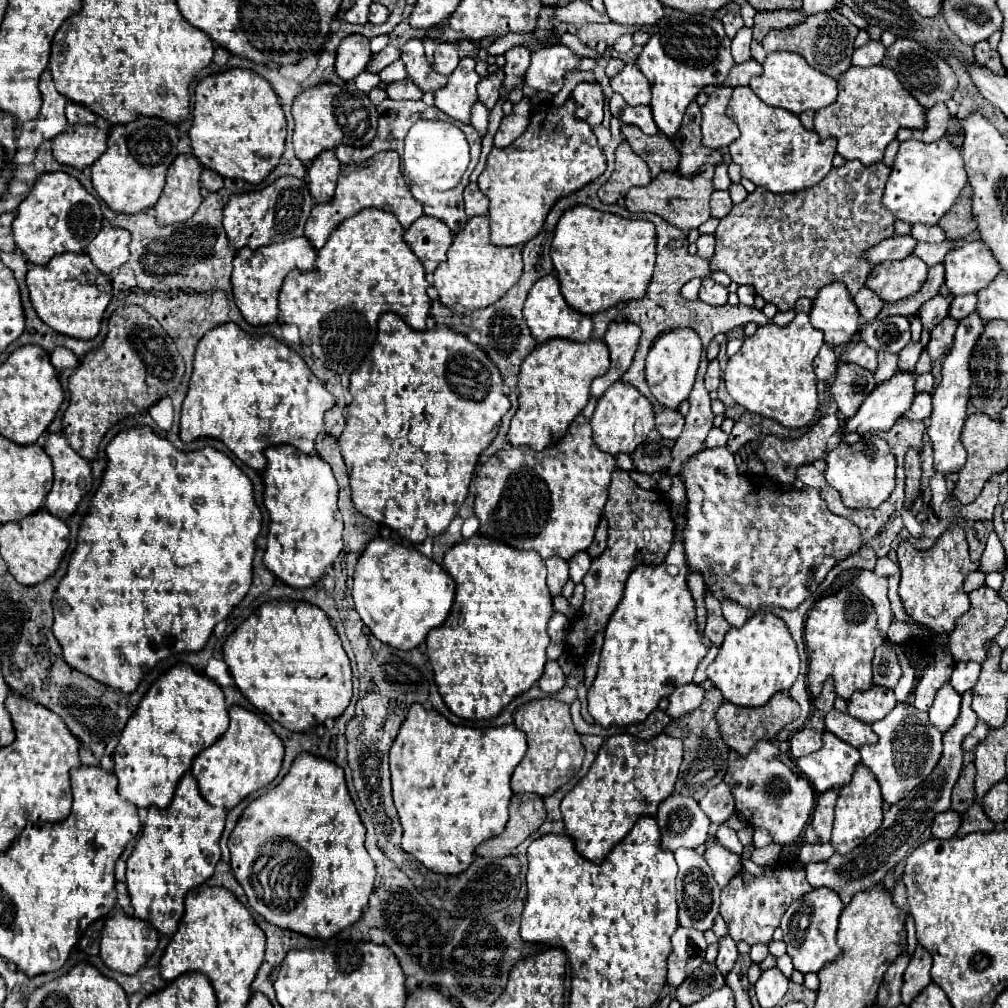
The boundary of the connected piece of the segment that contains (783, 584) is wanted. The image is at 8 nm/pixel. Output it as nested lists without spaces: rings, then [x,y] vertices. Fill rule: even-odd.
[[[726,446],[706,448],[696,460],[690,460],[684,466],[682,482],[686,484],[688,496],[688,520],[684,528],[686,564],[692,572],[704,576],[706,588],[720,602],[732,600],[750,612],[758,612],[766,606],[796,610],[818,588],[834,564],[862,548],[860,528],[854,522],[832,514],[816,488],[784,488],[780,482],[770,480],[770,490],[758,490],[758,486],[754,488],[740,476],[734,454]],[[750,492],[752,500],[744,500]]]

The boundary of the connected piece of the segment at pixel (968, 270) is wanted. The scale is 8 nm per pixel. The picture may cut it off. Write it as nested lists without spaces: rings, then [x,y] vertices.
[[[966,242],[946,254],[946,286],[954,296],[972,294],[986,288],[996,274],[1000,274],[1000,264],[992,250],[982,242]]]

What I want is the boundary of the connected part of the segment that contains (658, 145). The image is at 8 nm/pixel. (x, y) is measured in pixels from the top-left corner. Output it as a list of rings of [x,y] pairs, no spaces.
[[[622,126],[622,134],[624,134],[626,142],[632,146],[632,150],[648,162],[652,178],[656,178],[664,170],[672,172],[678,168],[680,152],[676,150],[676,146],[672,144],[672,140],[668,136],[664,136],[664,134],[646,136],[644,132],[640,132],[638,128],[632,128],[632,126]]]

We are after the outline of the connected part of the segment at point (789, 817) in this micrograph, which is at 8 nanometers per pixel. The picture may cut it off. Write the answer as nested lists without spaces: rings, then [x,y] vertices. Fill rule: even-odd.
[[[758,742],[748,756],[730,752],[728,772],[724,782],[736,798],[736,810],[754,828],[764,828],[780,846],[792,844],[804,830],[812,810],[816,792],[806,776],[802,776],[796,762],[778,750],[774,742]]]

